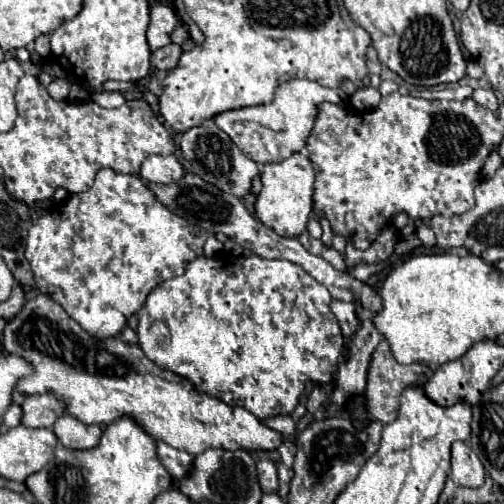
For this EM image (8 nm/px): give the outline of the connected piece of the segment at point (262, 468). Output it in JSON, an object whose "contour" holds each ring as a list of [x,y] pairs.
{"contour":[[[260,460],[258,462],[258,480],[262,486],[264,494],[276,492],[278,490],[278,474],[276,474],[276,464],[272,460]]]}

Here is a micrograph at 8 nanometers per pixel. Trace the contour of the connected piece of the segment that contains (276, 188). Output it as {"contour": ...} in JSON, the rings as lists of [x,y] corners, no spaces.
{"contour":[[[294,152],[290,158],[282,162],[270,162],[264,166],[260,174],[262,190],[256,196],[254,212],[256,218],[262,220],[268,228],[272,228],[280,236],[300,236],[306,230],[306,222],[312,212],[312,190],[314,190],[315,172],[306,154]]]}

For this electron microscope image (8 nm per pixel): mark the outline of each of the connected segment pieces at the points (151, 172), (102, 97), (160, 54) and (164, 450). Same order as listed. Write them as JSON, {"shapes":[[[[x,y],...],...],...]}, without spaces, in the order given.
{"shapes":[[[[170,154],[170,156],[148,156],[142,164],[140,174],[142,174],[142,178],[146,178],[150,182],[170,184],[170,182],[178,182],[184,176],[184,168],[174,154]]],[[[98,90],[96,92],[96,102],[104,108],[118,108],[122,106],[126,100],[120,92],[106,92],[106,90]]],[[[168,44],[166,48],[154,50],[150,62],[152,62],[152,66],[156,66],[158,70],[172,70],[172,68],[176,66],[180,54],[182,54],[182,48],[180,48],[178,44]]],[[[156,440],[156,454],[158,454],[158,460],[162,462],[162,466],[174,478],[184,478],[192,468],[192,458],[194,458],[192,454],[188,454],[184,450],[176,450],[162,440]]]]}

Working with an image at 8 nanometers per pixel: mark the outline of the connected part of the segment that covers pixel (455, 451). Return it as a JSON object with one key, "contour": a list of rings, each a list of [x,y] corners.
{"contour":[[[454,442],[452,444],[452,472],[450,478],[458,486],[466,488],[480,488],[484,484],[484,466],[476,452],[466,446],[464,442]]]}

